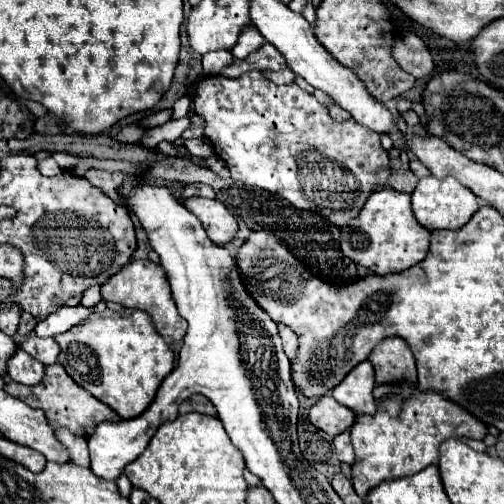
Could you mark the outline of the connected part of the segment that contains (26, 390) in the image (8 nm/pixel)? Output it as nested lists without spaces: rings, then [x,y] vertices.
[[[59,363],[45,367],[45,375],[43,375],[41,383],[29,387],[29,385],[19,385],[19,383],[11,381],[11,383],[5,385],[5,391],[7,391],[9,395],[13,395],[13,397],[25,401],[25,403],[31,405],[31,407],[37,407],[37,409],[41,407],[41,409],[45,411],[45,415],[47,415],[47,419],[49,419],[49,425],[51,425],[53,429],[67,427],[71,433],[75,433],[75,435],[79,435],[79,437],[83,437],[83,439],[91,437],[91,433],[95,431],[95,427],[97,427],[101,421],[119,421],[119,415],[117,415],[113,409],[105,407],[101,401],[95,401],[95,397],[89,395],[83,387],[79,387],[79,385],[65,373],[65,369],[63,369]]]

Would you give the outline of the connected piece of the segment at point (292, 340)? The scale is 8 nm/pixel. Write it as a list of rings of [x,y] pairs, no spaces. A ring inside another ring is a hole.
[[[279,325],[279,335],[283,339],[283,349],[285,349],[285,355],[289,357],[289,361],[295,361],[295,353],[297,353],[297,335],[285,327],[285,325]]]

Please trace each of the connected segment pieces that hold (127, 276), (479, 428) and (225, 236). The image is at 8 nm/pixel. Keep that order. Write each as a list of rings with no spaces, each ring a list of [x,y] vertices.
[[[149,259],[131,261],[127,267],[123,267],[117,275],[113,275],[113,277],[101,287],[101,295],[103,295],[105,301],[121,303],[123,307],[141,309],[141,311],[149,313],[151,319],[153,319],[155,329],[157,329],[159,335],[163,335],[165,339],[181,341],[181,339],[185,337],[187,321],[181,319],[181,315],[177,313],[177,305],[175,305],[175,301],[173,301],[171,287],[169,287],[169,283],[167,283],[167,273],[163,271],[161,265],[151,263]]]
[[[407,381],[377,385],[373,395],[377,401],[377,413],[373,417],[359,415],[355,425],[351,427],[351,443],[355,449],[351,481],[359,497],[365,497],[367,491],[381,481],[413,475],[435,463],[439,445],[449,437],[467,437],[481,441],[487,435],[487,427],[465,409],[439,393],[423,393],[421,389],[411,387],[411,383]]]
[[[189,197],[183,201],[183,205],[199,217],[203,229],[207,231],[209,239],[215,245],[225,245],[235,237],[237,221],[221,201],[205,197]]]

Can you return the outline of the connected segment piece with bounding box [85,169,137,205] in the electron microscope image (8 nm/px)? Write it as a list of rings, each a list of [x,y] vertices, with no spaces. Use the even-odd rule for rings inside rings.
[[[89,169],[85,173],[85,179],[89,183],[93,183],[95,187],[103,189],[115,203],[123,205],[123,199],[117,195],[117,187],[123,179],[137,179],[137,175],[123,175],[123,173],[107,173],[107,171],[97,171],[97,169]]]

